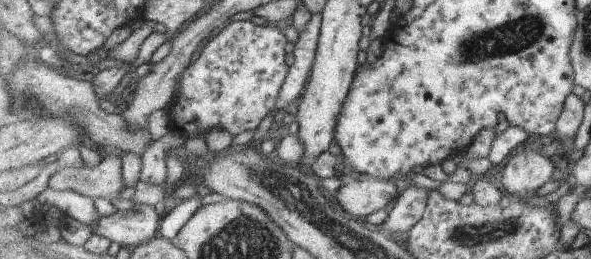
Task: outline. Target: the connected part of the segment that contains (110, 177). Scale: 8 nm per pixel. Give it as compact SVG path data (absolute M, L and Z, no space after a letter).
M114 153L107 157L96 168L66 167L56 173L48 181L51 189L75 189L91 198L105 198L109 202L122 199L119 193L125 190L123 181L123 161L121 155Z

